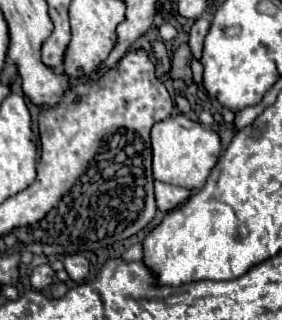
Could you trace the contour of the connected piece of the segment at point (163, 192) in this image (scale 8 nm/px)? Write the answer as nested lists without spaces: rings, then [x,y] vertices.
[[[154,181],[154,187],[156,187],[156,203],[162,213],[172,211],[176,205],[182,205],[190,197],[190,191],[184,187],[176,187],[160,181]]]

